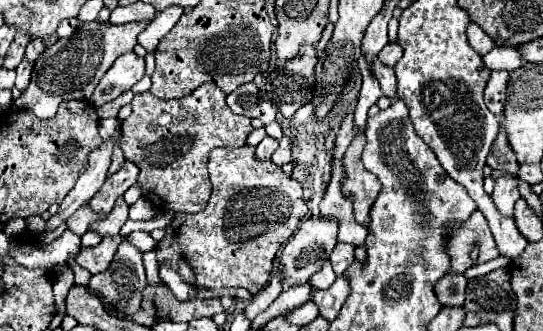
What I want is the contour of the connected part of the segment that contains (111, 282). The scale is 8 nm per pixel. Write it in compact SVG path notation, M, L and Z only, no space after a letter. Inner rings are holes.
M124 238L110 268L93 275L88 290L98 292L106 298L116 298L118 310L132 314L140 310L144 286L146 274L142 264L142 252Z

